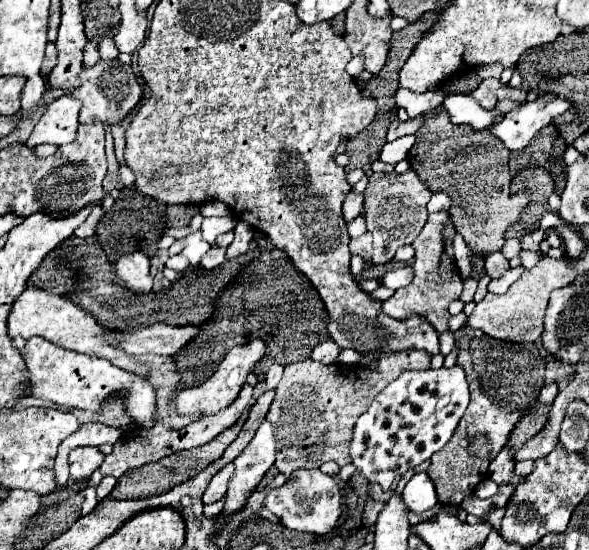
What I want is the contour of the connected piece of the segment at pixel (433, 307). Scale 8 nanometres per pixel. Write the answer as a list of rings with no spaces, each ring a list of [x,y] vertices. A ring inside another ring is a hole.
[[[440,210],[440,212],[434,212],[428,216],[428,222],[424,224],[422,232],[412,242],[412,248],[416,250],[414,264],[412,264],[414,280],[408,286],[396,290],[394,296],[390,296],[388,300],[382,302],[384,314],[388,314],[390,318],[396,318],[396,320],[408,320],[416,314],[416,316],[424,318],[426,322],[430,322],[438,334],[450,332],[448,304],[452,300],[456,300],[462,292],[462,280],[458,276],[456,260],[452,254],[454,236],[456,236],[456,228],[454,228],[454,222],[446,210]]]

